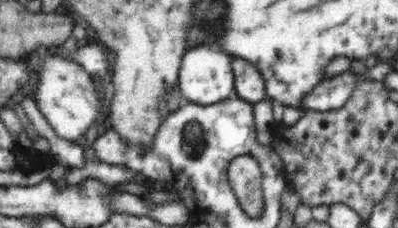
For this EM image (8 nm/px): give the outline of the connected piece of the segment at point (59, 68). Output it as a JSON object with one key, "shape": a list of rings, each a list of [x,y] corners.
{"shape":[[[55,53],[49,54],[53,54],[53,57],[45,57],[43,65],[39,67],[39,85],[37,85],[37,91],[35,91],[37,105],[39,105],[41,113],[45,113],[45,119],[49,121],[49,125],[55,133],[61,139],[67,139],[67,141],[75,143],[75,140],[79,139],[81,135],[85,135],[87,129],[99,119],[99,115],[103,115],[107,111],[107,107],[105,107],[103,97],[100,97],[101,94],[93,82],[93,78],[91,78],[91,74],[87,73],[81,64],[65,59],[64,56],[55,55]]]}

